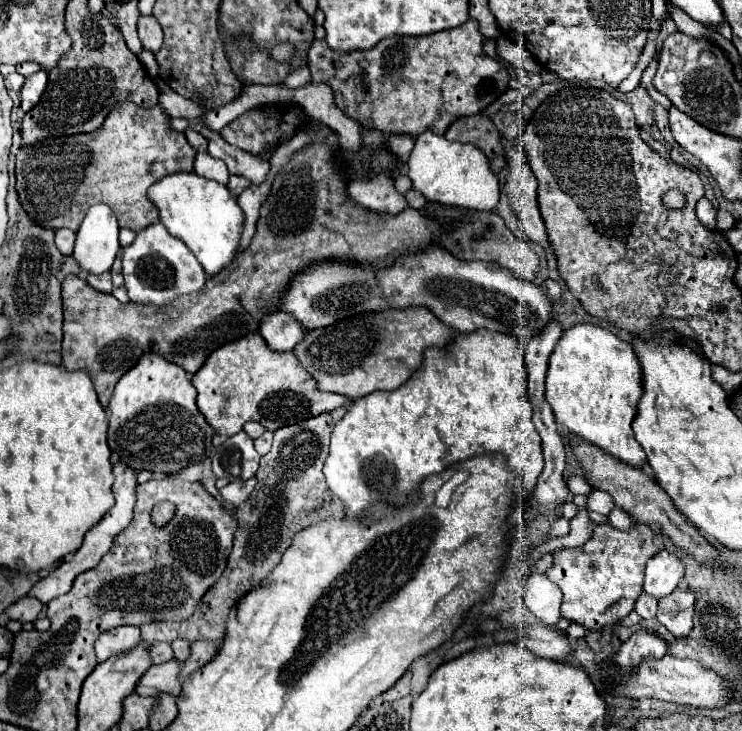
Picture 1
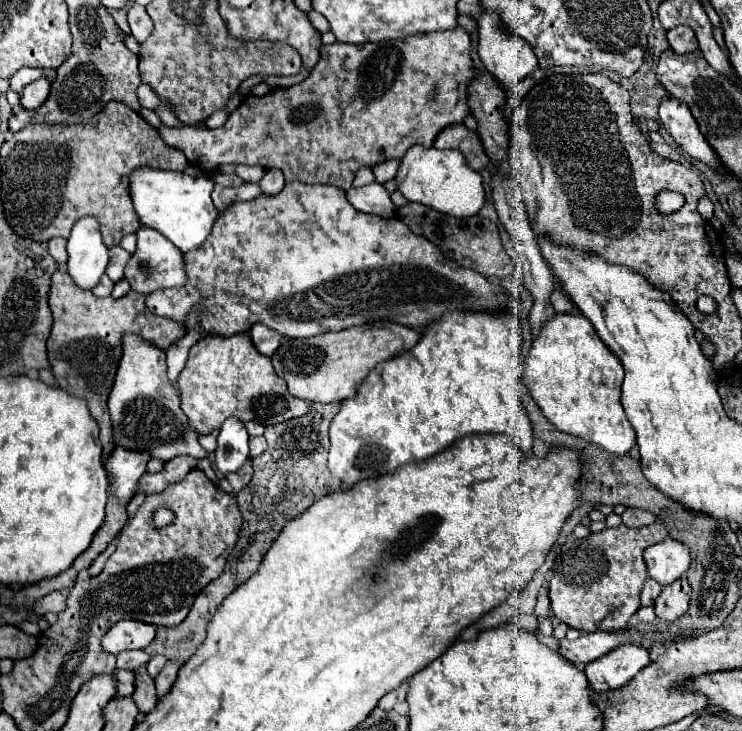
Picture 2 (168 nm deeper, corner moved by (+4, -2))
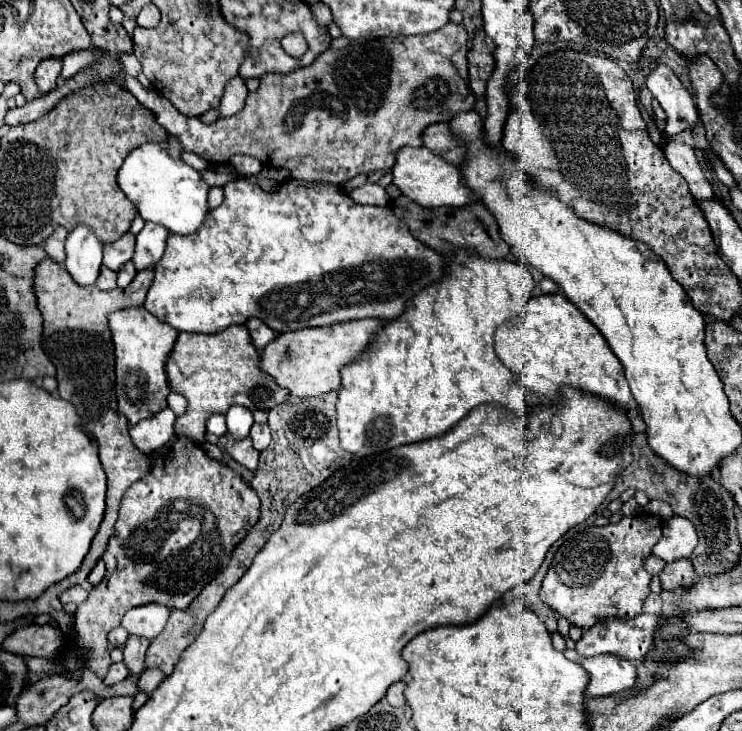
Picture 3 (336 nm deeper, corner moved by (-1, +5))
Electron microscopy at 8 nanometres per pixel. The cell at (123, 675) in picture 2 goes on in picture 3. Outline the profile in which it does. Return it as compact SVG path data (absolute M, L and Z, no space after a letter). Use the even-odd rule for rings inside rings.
M117 662L117 664L111 664L111 666L109 666L109 670L107 670L107 676L103 678L103 682L105 682L107 686L111 686L111 684L117 684L117 682L125 680L127 676L129 676L129 670L127 670L127 666L125 666L123 662Z

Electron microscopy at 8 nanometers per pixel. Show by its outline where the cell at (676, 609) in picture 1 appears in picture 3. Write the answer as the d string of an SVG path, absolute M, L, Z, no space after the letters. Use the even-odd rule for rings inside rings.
M679 558L677 562L667 564L659 572L659 578L661 578L661 584L665 590L675 590L679 586L691 586L695 582L693 564L687 558Z

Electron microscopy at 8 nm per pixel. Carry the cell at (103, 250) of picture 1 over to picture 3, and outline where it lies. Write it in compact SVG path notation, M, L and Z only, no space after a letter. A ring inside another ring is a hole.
M77 226L65 240L65 268L79 286L93 286L103 258L103 244L87 226Z

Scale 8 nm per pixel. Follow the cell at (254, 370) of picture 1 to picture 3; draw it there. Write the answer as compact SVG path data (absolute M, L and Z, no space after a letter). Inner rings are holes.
M229 326L219 334L187 334L181 332L167 358L167 380L173 392L187 398L187 412L175 422L175 433L203 442L205 420L213 412L227 412L233 404L249 406L249 410L271 410L287 400L287 390L259 370L259 354L253 348L245 326Z

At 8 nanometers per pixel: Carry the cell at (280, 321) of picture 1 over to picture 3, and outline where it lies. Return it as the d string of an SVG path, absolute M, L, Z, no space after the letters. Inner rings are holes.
M249 318L245 322L247 330L249 330L249 336L251 336L251 344L257 348L257 350L263 350L263 346L267 346L267 342L271 342L275 338L275 332L265 324L265 322L259 322L259 318Z

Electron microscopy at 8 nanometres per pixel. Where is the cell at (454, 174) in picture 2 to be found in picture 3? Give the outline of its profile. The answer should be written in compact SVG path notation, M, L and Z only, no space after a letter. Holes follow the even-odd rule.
M405 146L397 152L397 162L395 162L395 174L393 174L393 184L413 202L417 202L423 208L439 208L439 206L465 206L473 200L473 194L465 190L461 184L461 170L453 164L443 162L443 158L435 156L431 150L421 148L411 148Z

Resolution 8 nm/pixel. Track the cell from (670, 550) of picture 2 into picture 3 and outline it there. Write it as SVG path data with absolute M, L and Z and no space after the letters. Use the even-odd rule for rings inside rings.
M671 516L663 524L663 538L655 544L653 554L665 562L675 562L679 558L689 558L699 538L695 526L681 516Z

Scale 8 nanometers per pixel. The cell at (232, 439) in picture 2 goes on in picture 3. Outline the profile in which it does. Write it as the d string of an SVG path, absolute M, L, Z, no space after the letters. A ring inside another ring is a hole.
M231 406L225 416L227 416L227 428L229 428L229 432L233 434L235 440L241 440L249 434L249 430L253 426L253 414L251 414L249 408Z

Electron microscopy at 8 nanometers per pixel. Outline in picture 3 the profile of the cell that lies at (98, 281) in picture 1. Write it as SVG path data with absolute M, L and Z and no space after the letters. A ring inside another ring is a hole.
M101 266L101 274L99 274L95 286L97 286L99 290L113 290L113 288L117 286L117 272Z

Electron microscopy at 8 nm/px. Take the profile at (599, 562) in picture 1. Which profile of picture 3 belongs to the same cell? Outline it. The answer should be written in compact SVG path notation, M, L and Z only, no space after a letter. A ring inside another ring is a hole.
M639 514L639 518L625 516L621 522L607 524L601 528L597 526L587 526L581 530L573 528L571 532L565 534L553 556L553 562L539 592L541 602L579 628L591 628L599 618L607 616L635 618L637 614L641 614L643 602L649 596L649 582L651 582L651 576L643 570L643 558L647 558L655 542L659 542L661 528L663 528L661 518L653 514Z

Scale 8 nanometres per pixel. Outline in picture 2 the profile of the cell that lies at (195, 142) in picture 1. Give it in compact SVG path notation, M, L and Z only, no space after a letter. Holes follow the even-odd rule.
M160 106L155 112L164 125L169 127L184 127L184 123L180 123L169 107Z

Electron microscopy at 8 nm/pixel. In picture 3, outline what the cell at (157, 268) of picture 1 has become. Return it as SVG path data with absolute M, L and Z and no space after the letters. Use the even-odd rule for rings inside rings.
M145 222L143 230L137 234L137 246L135 246L135 256L133 256L133 264L137 270L155 266L159 262L165 250L167 236L169 232L161 224Z

